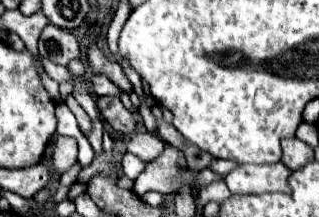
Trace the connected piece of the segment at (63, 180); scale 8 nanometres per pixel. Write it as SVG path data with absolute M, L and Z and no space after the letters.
M77 161L69 171L65 171L65 173L59 177L59 183L61 183L61 185L73 185L73 183L77 181L77 175L81 173L81 169L83 169L83 167L81 167L81 163Z

